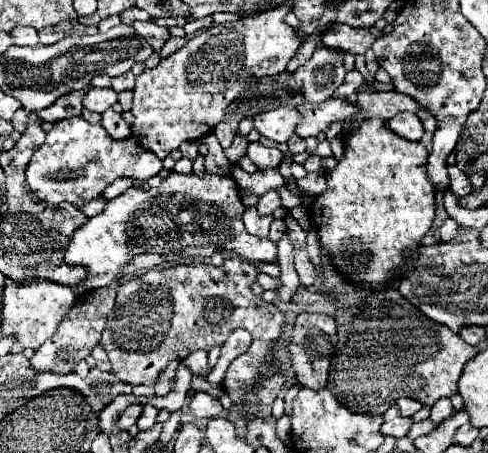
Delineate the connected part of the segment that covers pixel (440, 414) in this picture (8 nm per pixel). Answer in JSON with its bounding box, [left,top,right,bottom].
[431,398,455,424]

